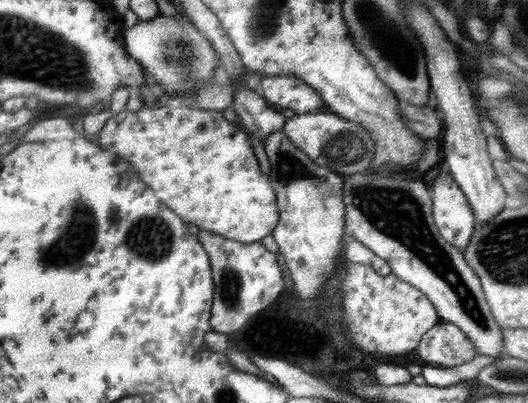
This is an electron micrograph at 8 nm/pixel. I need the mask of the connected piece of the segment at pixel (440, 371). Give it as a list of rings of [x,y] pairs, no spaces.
[[[502,353],[499,357],[488,357],[487,355],[476,354],[470,361],[463,363],[462,365],[455,365],[454,367],[448,366],[436,366],[428,365],[422,368],[421,374],[426,380],[426,385],[431,385],[432,387],[448,387],[450,385],[456,385],[460,382],[466,382],[468,380],[474,380],[477,378],[478,373],[483,367],[490,365],[496,359],[502,358]]]

